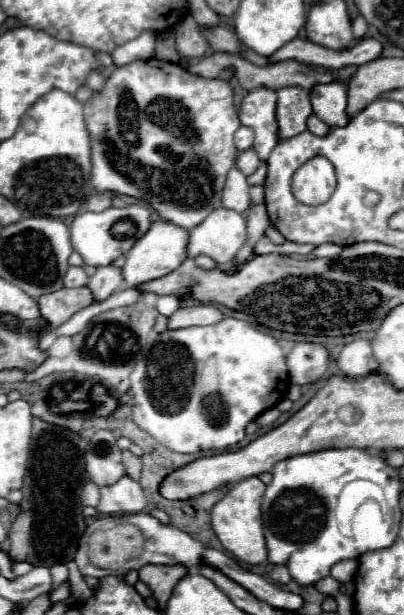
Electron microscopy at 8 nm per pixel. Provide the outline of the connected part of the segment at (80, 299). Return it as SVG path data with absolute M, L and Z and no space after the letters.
M86 286L82 288L62 288L52 294L44 294L40 300L42 316L52 324L64 324L74 312L92 304L92 294Z

